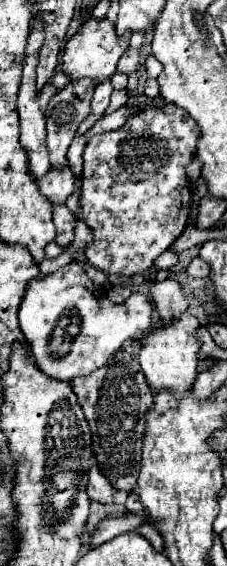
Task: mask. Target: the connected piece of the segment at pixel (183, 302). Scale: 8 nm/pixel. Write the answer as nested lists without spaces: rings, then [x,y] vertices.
[[[163,280],[163,282],[149,282],[149,294],[155,302],[155,308],[163,322],[179,316],[187,310],[187,296],[179,282]]]

